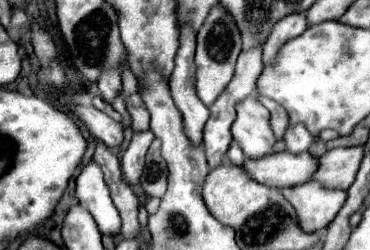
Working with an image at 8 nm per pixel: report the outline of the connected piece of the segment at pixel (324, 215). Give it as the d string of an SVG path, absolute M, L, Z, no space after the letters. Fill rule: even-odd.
M314 180L300 186L282 188L282 194L294 206L298 224L306 234L326 230L346 200L344 190L328 190Z

